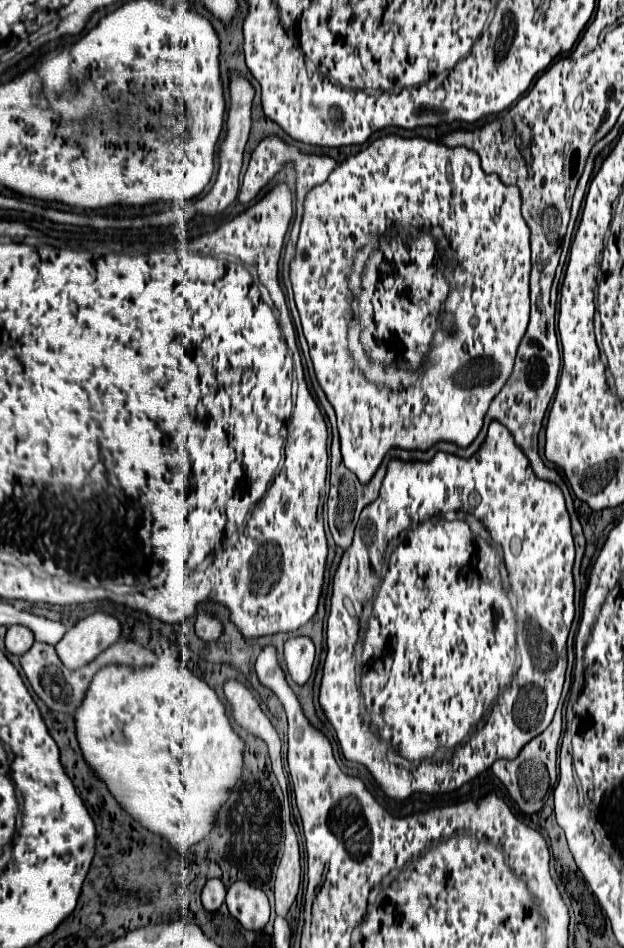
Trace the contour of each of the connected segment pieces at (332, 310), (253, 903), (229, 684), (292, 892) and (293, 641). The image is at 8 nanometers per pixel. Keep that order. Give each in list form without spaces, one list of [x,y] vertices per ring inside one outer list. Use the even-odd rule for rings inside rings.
[[[387,134],[387,136],[373,140],[361,152],[347,156],[329,174],[325,184],[319,184],[315,188],[311,188],[311,192],[307,192],[305,202],[303,202],[303,222],[301,222],[299,242],[295,246],[295,258],[291,260],[289,276],[291,276],[293,294],[295,294],[295,304],[297,304],[297,310],[301,316],[301,324],[303,324],[303,334],[309,342],[309,354],[311,354],[311,360],[315,366],[317,382],[321,384],[327,400],[331,402],[331,406],[337,414],[337,430],[339,430],[343,464],[353,474],[357,474],[361,484],[367,484],[375,476],[377,468],[381,466],[385,454],[391,448],[425,452],[437,442],[453,442],[461,448],[467,448],[477,438],[477,434],[483,428],[483,418],[487,414],[491,400],[501,392],[501,388],[505,386],[505,382],[509,380],[509,376],[513,372],[515,354],[517,354],[519,342],[523,340],[527,324],[529,324],[529,274],[531,274],[531,248],[529,248],[529,228],[521,216],[521,192],[517,186],[505,186],[497,174],[485,174],[481,168],[479,156],[465,146],[447,148],[445,144],[439,144],[439,142],[433,142],[433,140],[423,137],[403,138],[403,136]],[[409,224],[415,230],[411,230],[407,234]],[[381,228],[399,228],[401,234],[391,232],[391,234],[379,236],[379,252],[373,252],[366,262],[361,280],[363,292],[359,296],[358,315],[361,318],[362,328],[360,340],[366,354],[373,360],[405,358],[407,361],[404,362],[403,368],[411,372],[419,372],[419,380],[415,382],[413,390],[379,390],[375,384],[367,382],[365,376],[355,368],[355,360],[349,356],[349,350],[347,350],[347,326],[351,324],[354,317],[353,292],[347,288],[353,254],[355,254],[355,250],[359,250],[361,246],[371,242],[373,232],[381,230]],[[445,264],[452,266],[453,269],[445,267]]]
[[[233,882],[227,890],[227,908],[247,930],[261,930],[269,922],[269,900],[261,888]]]
[[[233,678],[233,680],[225,682],[225,696],[231,706],[235,722],[239,726],[247,728],[253,736],[259,736],[261,740],[267,742],[273,772],[275,772],[279,784],[287,786],[287,772],[283,768],[283,760],[281,760],[281,740],[279,740],[271,720],[267,718],[267,714],[261,710],[255,694],[241,680]]]
[[[293,830],[287,832],[283,842],[283,856],[277,868],[275,878],[275,912],[277,916],[285,916],[295,902],[299,880],[301,880],[301,860],[299,860],[299,844]]]
[[[293,636],[285,642],[287,672],[297,684],[305,684],[313,672],[315,644],[307,636]]]

